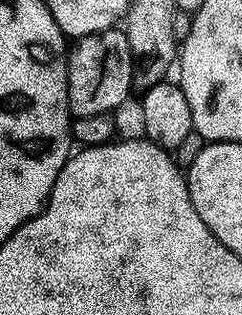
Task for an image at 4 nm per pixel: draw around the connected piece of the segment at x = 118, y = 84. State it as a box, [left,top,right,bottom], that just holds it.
[67,26,135,119]

